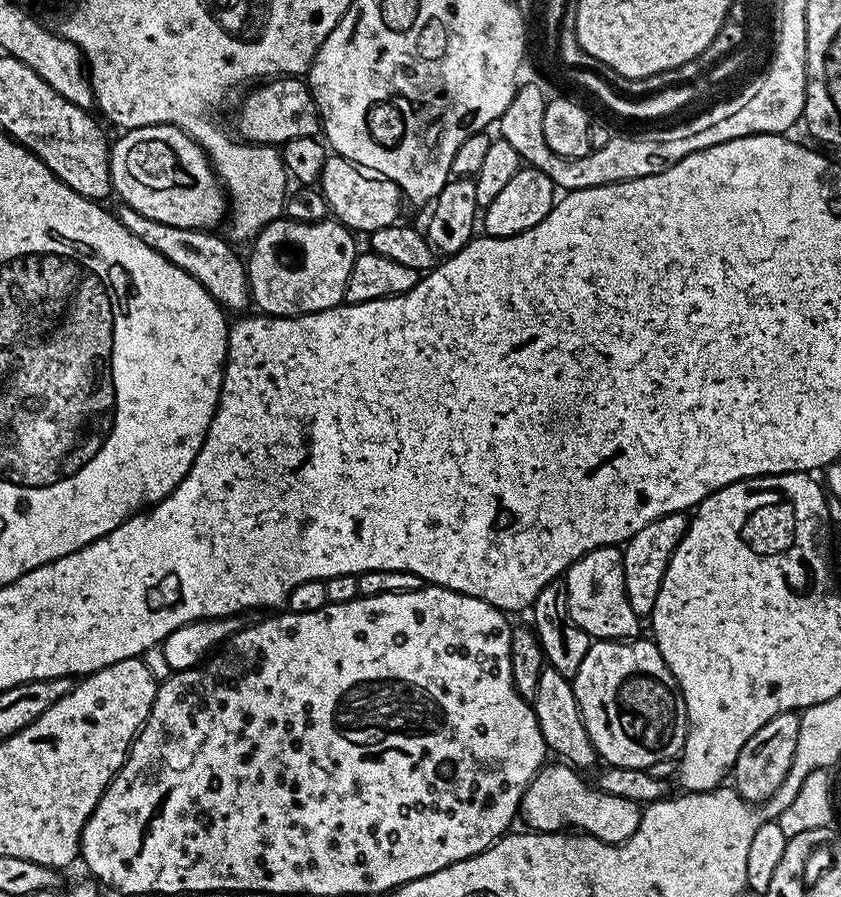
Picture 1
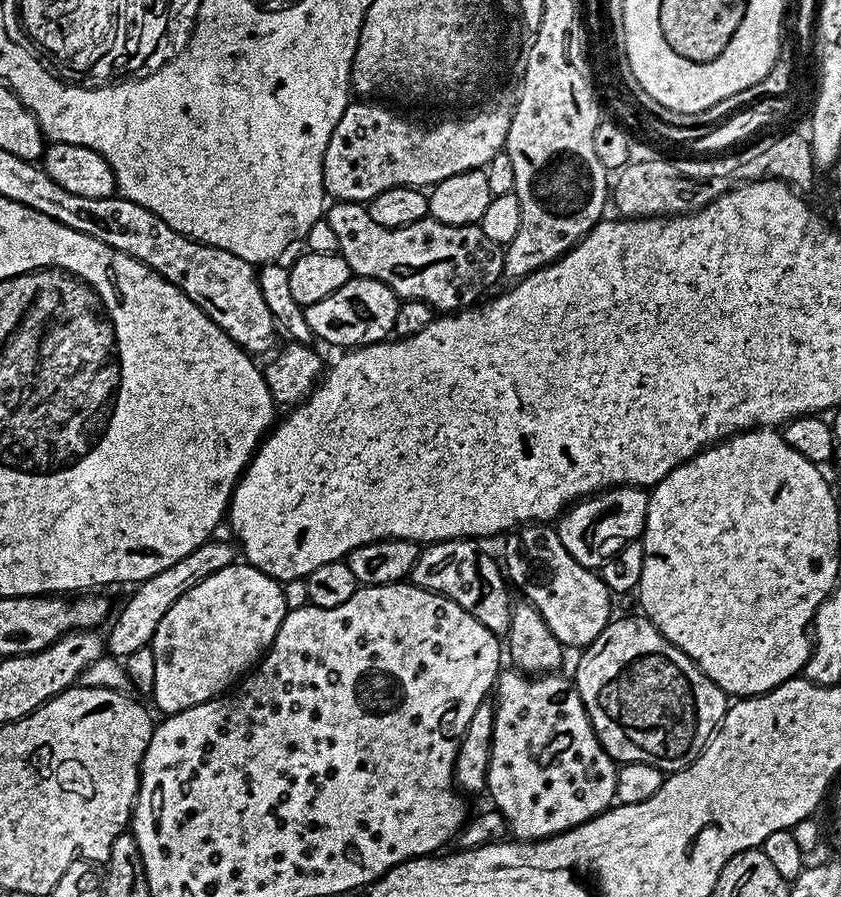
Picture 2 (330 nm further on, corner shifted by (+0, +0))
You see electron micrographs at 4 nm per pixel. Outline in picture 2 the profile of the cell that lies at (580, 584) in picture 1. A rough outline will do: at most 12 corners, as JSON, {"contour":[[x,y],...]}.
{"contour":[[605,488],[560,513],[570,558],[598,570],[643,537],[649,493]]}

